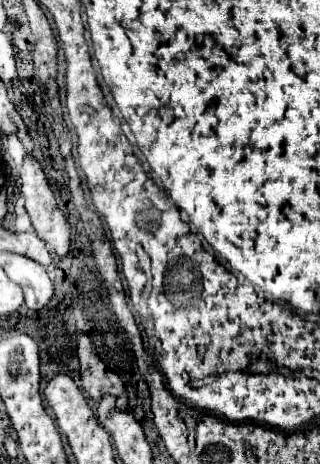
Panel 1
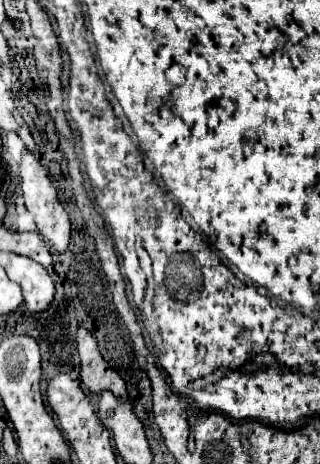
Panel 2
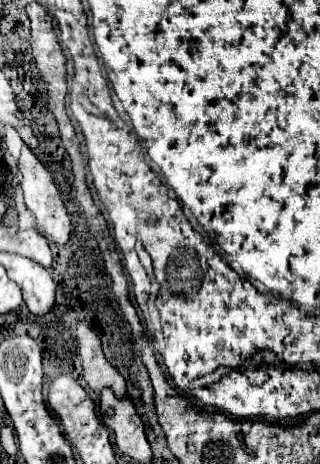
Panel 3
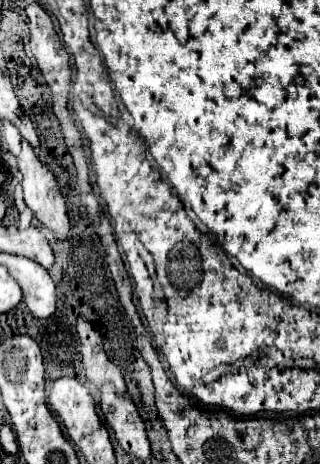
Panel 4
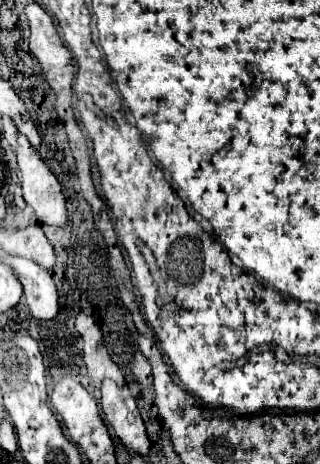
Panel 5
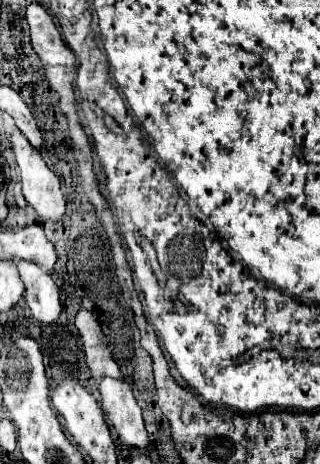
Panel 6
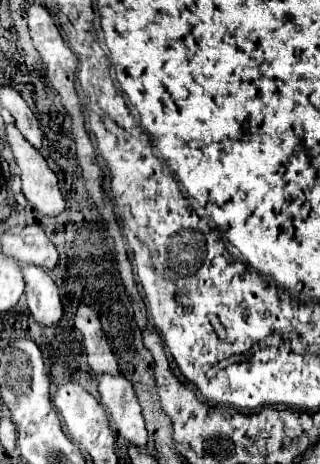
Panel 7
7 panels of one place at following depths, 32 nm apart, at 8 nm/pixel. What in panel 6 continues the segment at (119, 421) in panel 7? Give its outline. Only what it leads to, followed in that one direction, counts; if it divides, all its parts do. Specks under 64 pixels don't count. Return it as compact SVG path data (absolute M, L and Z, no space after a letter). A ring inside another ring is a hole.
M102 378L98 390L102 394L102 410L106 412L108 422L112 422L118 438L130 448L148 448L150 438L144 428L142 410L132 394L132 386L122 378Z

